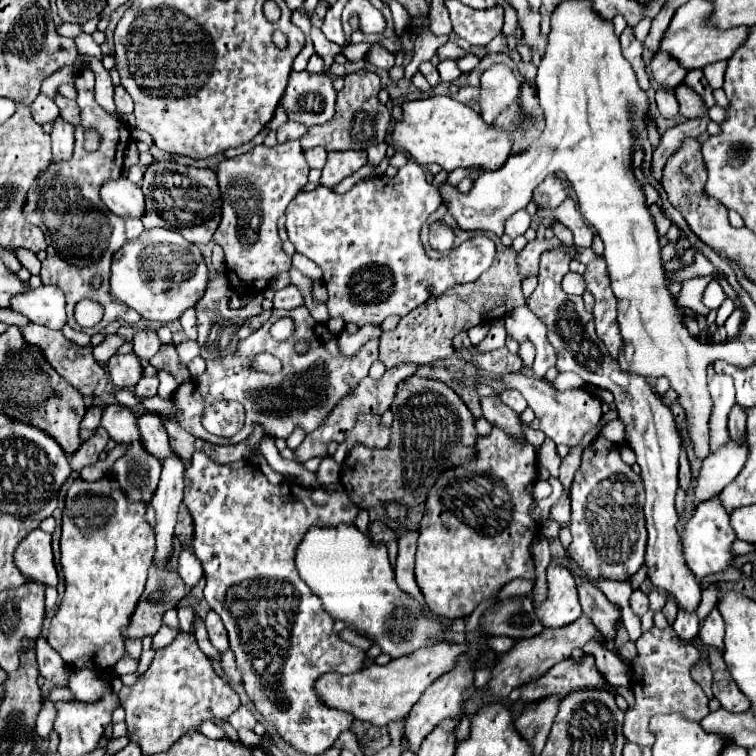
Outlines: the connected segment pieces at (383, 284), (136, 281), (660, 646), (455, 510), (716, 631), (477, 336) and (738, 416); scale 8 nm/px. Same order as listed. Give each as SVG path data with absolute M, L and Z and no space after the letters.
M408 162L398 170L394 178L380 176L374 180L360 180L346 194L334 194L326 186L318 186L310 192L300 192L286 208L286 230L296 252L316 262L324 272L324 284L328 288L328 312L330 316L342 316L344 322L380 324L386 316L406 316L410 310L424 304L430 296L440 296L448 288L464 282L474 282L484 270L488 270L496 256L496 246L486 236L474 236L450 252L450 256L432 260L426 256L420 242L422 222L440 206L440 192L426 180L420 164Z
M164 228L144 230L142 236L130 244L136 244L136 254L124 246L112 260L110 292L116 300L134 308L142 318L160 324L178 320L188 308L198 304L208 284L208 268L198 246Z
M656 628L642 632L642 636L636 640L638 656L630 664L632 668L632 680L630 688L634 692L636 704L634 708L626 710L622 734L628 742L634 742L638 746L652 746L654 736L648 732L648 722L654 714L670 714L680 712L688 716L690 720L700 722L710 710L708 710L708 698L702 692L702 688L690 678L690 668L698 660L698 650L694 646L684 648L684 644L678 644L676 634L670 628Z
M492 428L488 438L478 438L476 460L440 476L436 488L432 488L428 496L416 552L416 582L432 612L448 618L466 618L482 600L498 594L510 580L534 580L536 574L530 546L540 532L540 524L532 520L528 508L536 478L538 468L534 448L528 442L512 440L498 428Z
M716 608L710 612L704 626L700 628L700 638L706 646L724 652L724 620Z
M478 324L478 326L474 326L474 328L470 328L468 330L468 338L470 338L470 342L474 344L474 346L478 346L482 340L484 340L484 336L488 334L488 324Z
M734 404L734 408L728 414L728 432L730 436L740 436L740 432L746 430L746 412L742 406Z

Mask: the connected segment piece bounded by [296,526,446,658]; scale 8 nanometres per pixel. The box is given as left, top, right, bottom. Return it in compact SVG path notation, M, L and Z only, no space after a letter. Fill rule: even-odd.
M356 526L312 528L298 546L296 568L334 620L354 624L376 638L376 644L390 658L400 658L416 648L436 644L438 640L430 636L442 636L446 632L446 628L428 624L420 612L420 604L400 592L384 544L372 544L370 536L362 534Z

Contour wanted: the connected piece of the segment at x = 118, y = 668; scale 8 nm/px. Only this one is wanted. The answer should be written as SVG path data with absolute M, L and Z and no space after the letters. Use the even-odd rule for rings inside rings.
M126 656L124 660L120 660L120 664L114 666L114 672L116 672L116 676L120 678L120 676L124 676L124 674L134 674L134 672L136 672L136 666L138 666L138 662L136 662L132 656Z

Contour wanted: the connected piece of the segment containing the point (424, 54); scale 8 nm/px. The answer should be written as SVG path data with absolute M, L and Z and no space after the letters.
M430 30L423 31L417 35L414 42L414 56L405 68L404 77L411 77L418 71L418 67L425 61L430 61L437 49L449 40L448 36L435 36Z

